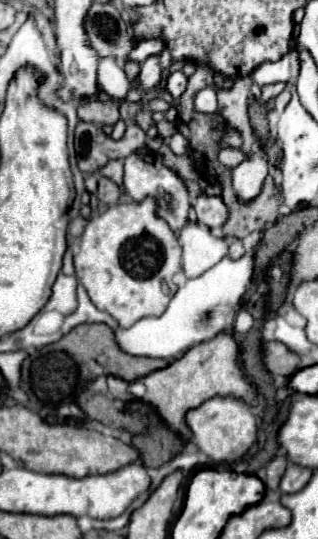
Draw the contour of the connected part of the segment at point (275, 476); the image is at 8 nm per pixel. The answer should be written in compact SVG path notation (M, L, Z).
M277 455L275 459L269 461L267 471L265 471L265 479L263 479L263 483L265 483L267 489L273 489L273 491L279 489L279 481L281 481L281 475L283 475L285 467L287 467L285 455Z

